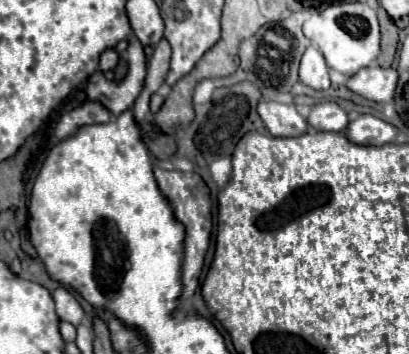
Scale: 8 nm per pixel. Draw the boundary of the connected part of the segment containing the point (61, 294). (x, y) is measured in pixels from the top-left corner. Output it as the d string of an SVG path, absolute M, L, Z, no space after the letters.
M59 286L55 292L53 292L53 300L55 300L55 312L59 316L59 320L65 320L65 322L71 322L71 324L79 324L85 316L81 304L77 302L77 298L63 286Z

